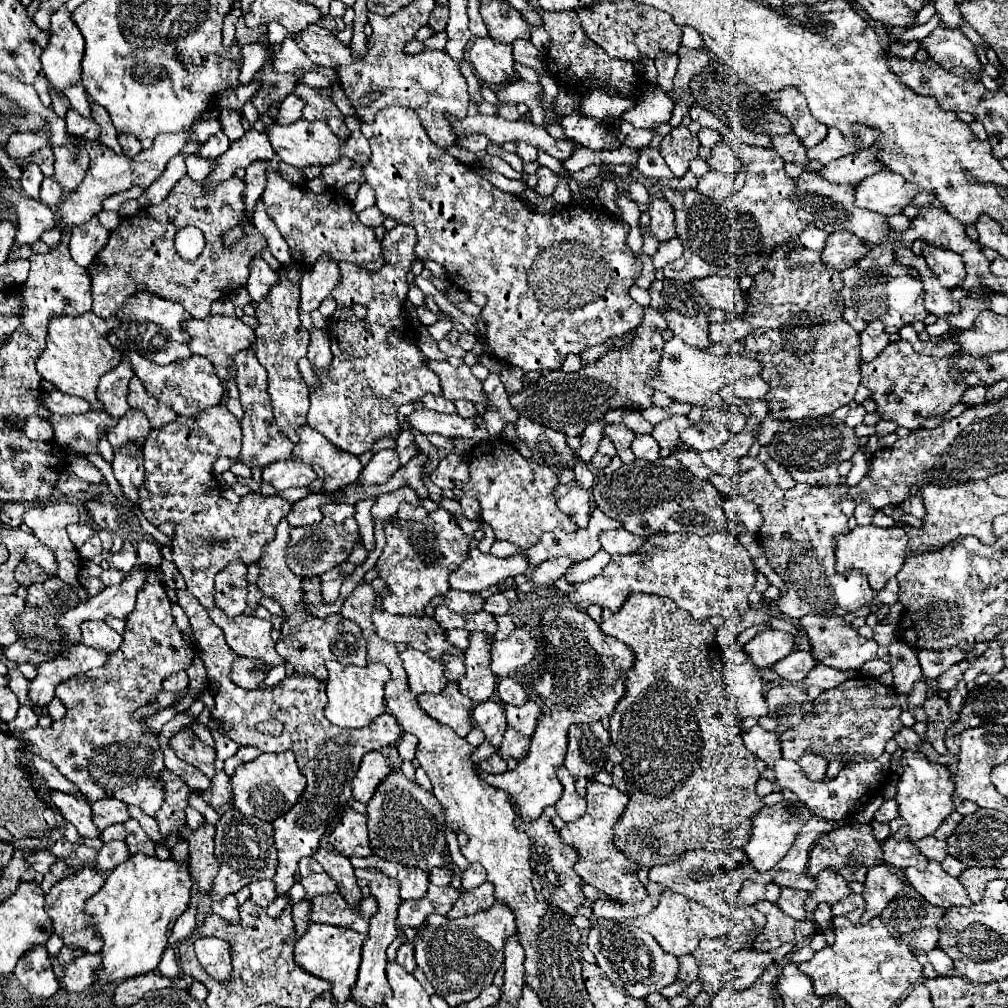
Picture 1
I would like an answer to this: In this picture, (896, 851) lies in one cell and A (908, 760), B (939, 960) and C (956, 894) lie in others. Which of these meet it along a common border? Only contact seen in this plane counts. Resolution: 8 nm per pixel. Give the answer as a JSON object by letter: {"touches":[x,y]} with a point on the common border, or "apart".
{"A":{"touches":[907,834]},"B":"apart","C":{"touches":[918,868]}}

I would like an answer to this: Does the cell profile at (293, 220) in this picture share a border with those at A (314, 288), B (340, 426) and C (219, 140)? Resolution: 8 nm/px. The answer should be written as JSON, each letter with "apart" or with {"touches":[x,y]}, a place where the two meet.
{"A":{"touches":[320,257]},"B":{"touches":[364,267]},"C":"apart"}

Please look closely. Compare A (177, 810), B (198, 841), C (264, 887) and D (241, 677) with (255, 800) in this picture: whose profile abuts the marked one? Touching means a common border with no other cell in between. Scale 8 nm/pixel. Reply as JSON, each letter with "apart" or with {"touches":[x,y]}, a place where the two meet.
{"A":"apart","B":"apart","C":"apart","D":"apart"}

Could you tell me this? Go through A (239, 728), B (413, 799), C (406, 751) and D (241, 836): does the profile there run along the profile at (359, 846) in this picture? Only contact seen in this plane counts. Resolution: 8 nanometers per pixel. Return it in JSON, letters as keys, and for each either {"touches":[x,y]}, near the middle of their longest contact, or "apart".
{"A":{"touches":[342,811]},"B":{"touches":[368,835]},"C":"apart","D":"apart"}

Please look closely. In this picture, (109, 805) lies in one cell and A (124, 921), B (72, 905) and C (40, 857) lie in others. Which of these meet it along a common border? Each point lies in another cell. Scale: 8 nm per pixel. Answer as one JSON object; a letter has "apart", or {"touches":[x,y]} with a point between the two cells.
{"A":"apart","B":"apart","C":"apart"}

